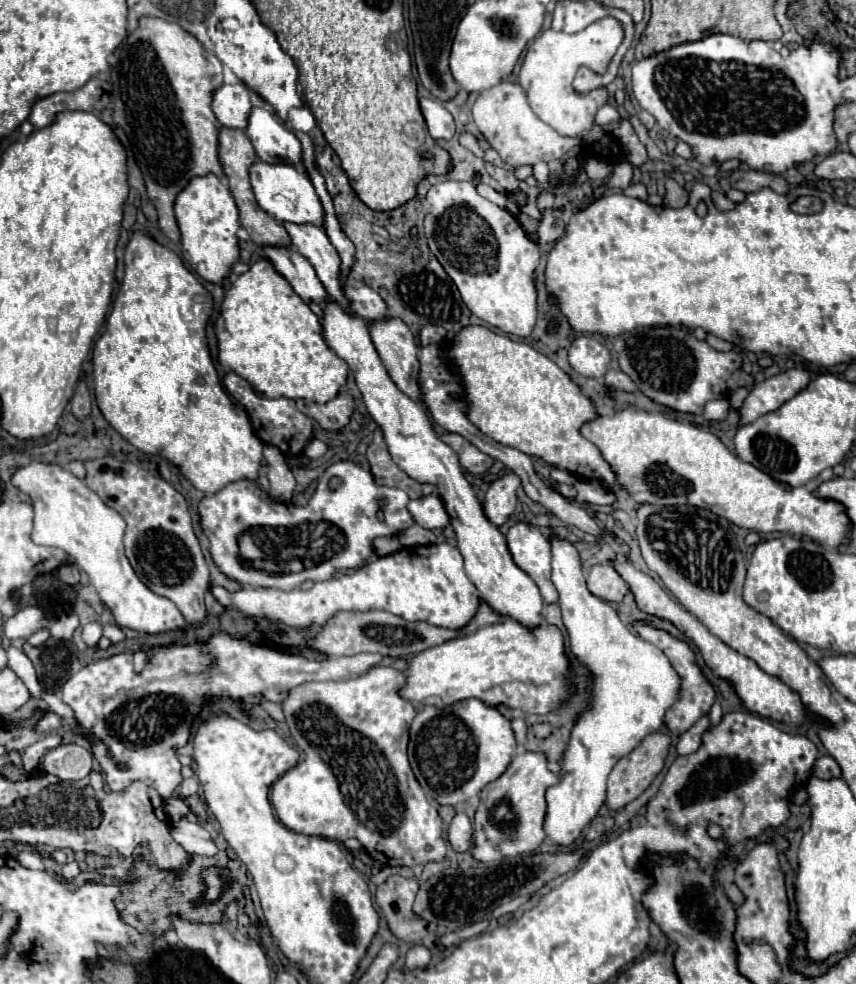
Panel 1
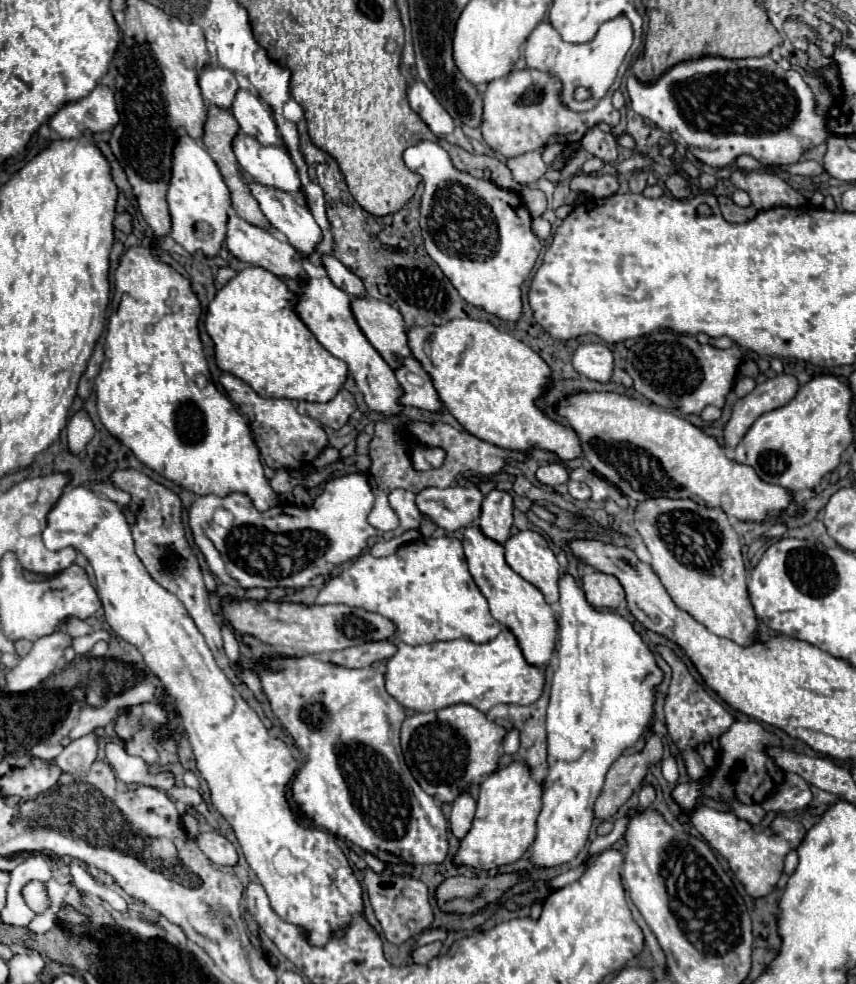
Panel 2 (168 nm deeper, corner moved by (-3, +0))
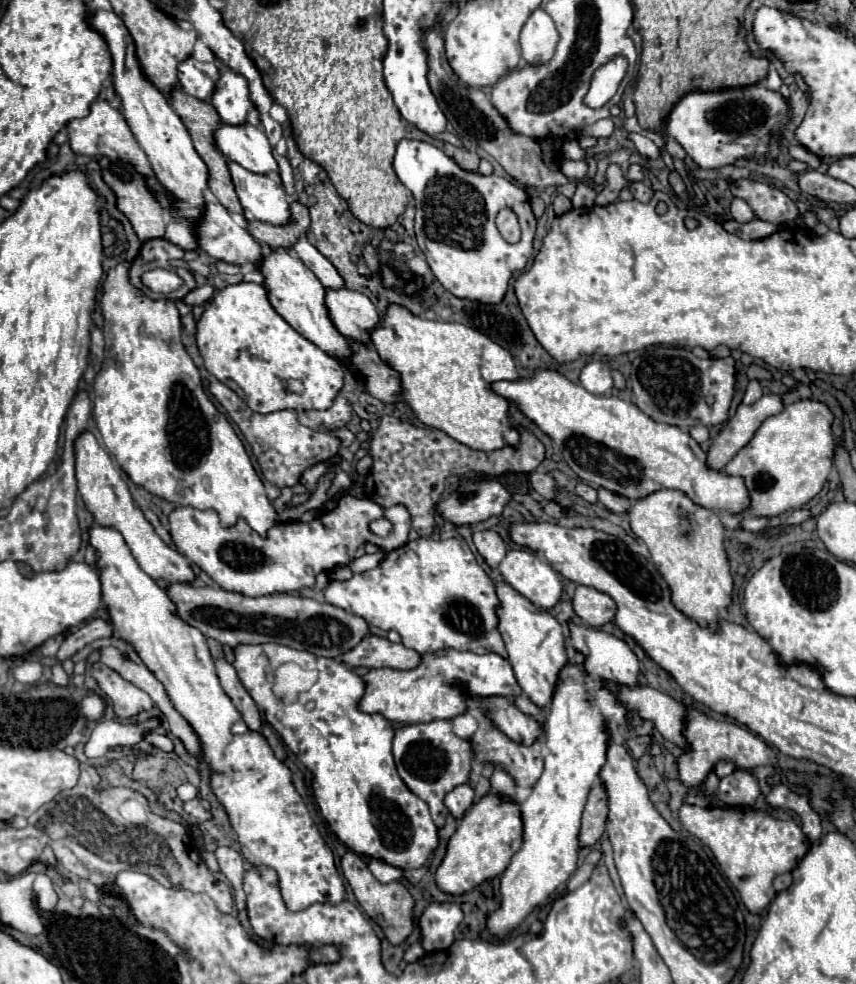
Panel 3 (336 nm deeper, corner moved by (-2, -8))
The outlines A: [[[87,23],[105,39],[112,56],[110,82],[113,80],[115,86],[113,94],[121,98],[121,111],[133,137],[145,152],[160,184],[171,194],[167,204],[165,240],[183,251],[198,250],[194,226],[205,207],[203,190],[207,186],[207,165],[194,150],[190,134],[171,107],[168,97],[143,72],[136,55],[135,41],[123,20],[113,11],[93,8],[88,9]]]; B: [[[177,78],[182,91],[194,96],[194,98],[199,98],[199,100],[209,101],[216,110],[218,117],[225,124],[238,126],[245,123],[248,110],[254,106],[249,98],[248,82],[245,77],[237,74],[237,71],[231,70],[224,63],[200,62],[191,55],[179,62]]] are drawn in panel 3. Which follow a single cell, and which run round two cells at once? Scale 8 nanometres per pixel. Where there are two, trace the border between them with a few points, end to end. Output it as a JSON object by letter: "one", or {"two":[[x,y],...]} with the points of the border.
{"A":"one","B":{"two":[[217,63],[217,80],[207,98],[208,100]]}}

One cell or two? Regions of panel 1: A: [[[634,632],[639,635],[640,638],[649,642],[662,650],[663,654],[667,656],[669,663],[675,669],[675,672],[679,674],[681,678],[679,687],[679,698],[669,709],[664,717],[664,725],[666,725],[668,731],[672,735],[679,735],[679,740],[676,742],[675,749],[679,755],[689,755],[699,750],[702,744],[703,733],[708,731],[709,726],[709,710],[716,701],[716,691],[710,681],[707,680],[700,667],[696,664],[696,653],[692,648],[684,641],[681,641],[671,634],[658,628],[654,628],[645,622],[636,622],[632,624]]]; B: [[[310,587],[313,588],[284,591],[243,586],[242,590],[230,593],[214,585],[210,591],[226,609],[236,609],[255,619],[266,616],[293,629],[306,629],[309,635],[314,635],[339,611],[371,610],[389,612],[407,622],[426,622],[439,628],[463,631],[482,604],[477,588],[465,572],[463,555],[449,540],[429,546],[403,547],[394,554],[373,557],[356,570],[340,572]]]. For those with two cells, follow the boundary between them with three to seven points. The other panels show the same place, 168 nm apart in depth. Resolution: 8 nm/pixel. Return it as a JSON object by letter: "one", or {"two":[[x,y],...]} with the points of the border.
{"A":{"two":[[708,715],[703,715],[679,735]]},"B":"one"}

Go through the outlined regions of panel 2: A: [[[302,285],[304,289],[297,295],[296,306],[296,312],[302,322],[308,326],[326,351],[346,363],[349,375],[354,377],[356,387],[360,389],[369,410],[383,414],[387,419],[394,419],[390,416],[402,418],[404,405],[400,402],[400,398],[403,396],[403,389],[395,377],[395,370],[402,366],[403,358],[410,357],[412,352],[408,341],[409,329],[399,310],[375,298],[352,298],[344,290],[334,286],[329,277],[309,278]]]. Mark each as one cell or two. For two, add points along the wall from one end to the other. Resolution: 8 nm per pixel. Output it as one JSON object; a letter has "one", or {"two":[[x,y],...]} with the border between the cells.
{"A":{"two":[[353,298],[350,302],[351,310],[359,329],[383,360],[394,370]]}}

